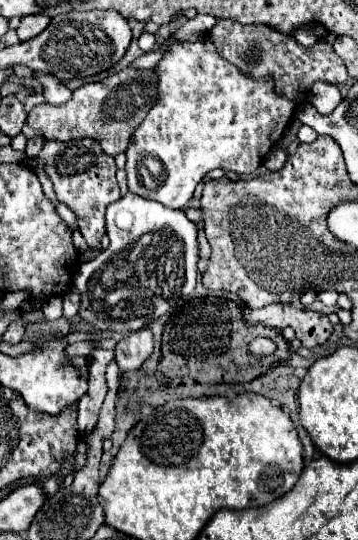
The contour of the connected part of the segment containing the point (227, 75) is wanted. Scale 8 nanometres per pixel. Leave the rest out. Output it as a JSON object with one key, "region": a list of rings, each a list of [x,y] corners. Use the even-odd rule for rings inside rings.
{"region":[[[173,33],[165,39],[167,51],[153,69],[157,75],[157,99],[133,133],[125,151],[129,171],[129,191],[155,199],[171,209],[183,209],[197,183],[213,169],[253,173],[263,157],[283,137],[293,103],[275,91],[273,77],[253,79],[229,65],[207,37],[197,41],[175,41]],[[147,157],[161,161],[161,175],[151,175],[145,167]]]}

